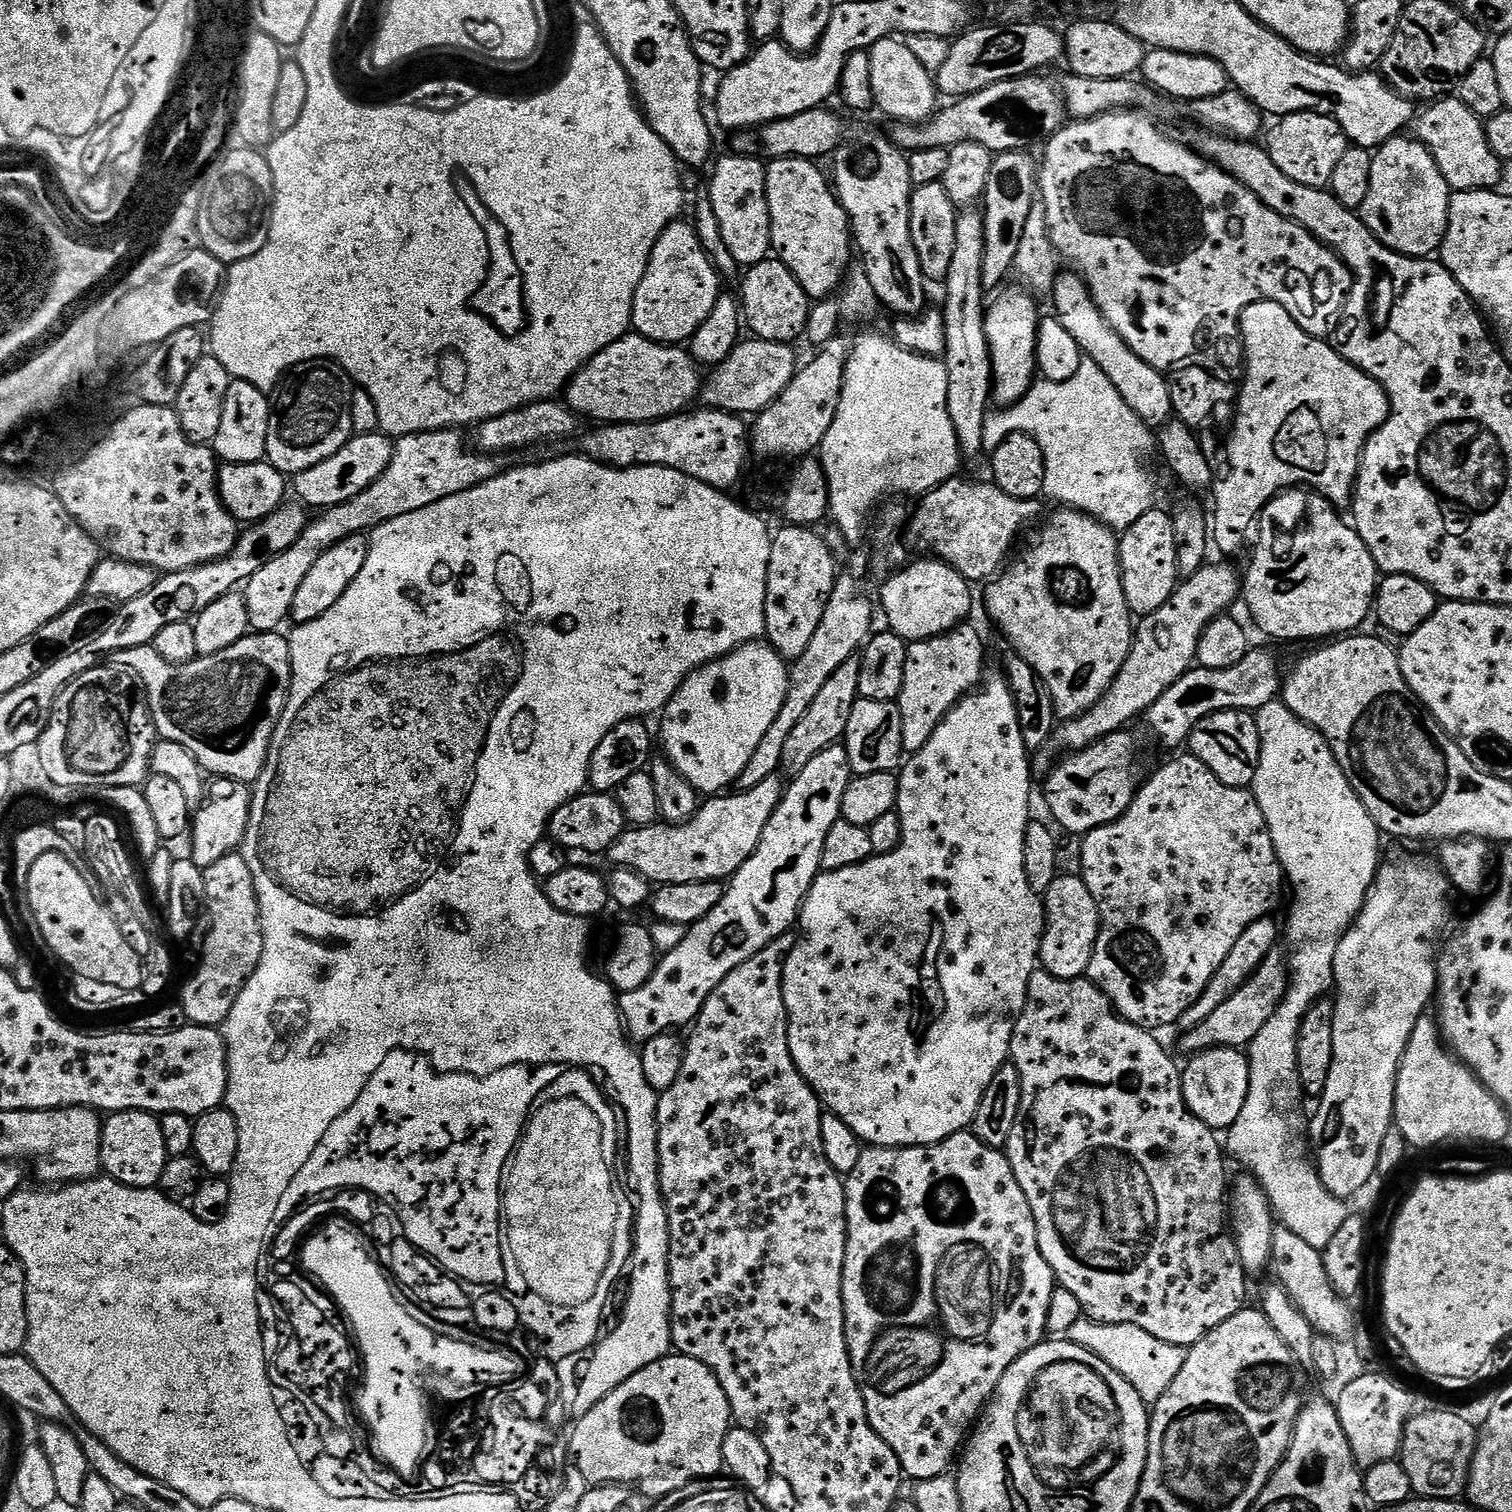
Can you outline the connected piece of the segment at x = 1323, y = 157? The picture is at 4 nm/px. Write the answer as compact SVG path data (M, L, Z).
M1295 112L1289 116L1279 117L1273 124L1276 125L1268 136L1266 147L1270 158L1274 158L1274 166L1278 166L1278 170L1282 170L1286 178L1302 182L1302 186L1327 189L1334 178L1338 161L1350 147L1349 138L1342 126L1338 126L1334 118L1317 112Z

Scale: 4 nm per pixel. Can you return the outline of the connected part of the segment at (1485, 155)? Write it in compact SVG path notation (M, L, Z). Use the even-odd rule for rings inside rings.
M1441 98L1429 103L1424 113L1414 120L1415 139L1430 150L1442 178L1446 178L1452 192L1492 190L1500 180L1502 162L1490 150L1490 142L1484 133L1485 121L1470 110L1459 98Z

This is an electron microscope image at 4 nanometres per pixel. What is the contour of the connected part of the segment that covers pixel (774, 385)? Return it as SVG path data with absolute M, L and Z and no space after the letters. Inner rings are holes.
M759 338L747 339L741 339L729 357L707 373L698 393L699 399L704 399L703 407L733 414L759 414L765 412L796 377L798 363L792 344L775 344Z

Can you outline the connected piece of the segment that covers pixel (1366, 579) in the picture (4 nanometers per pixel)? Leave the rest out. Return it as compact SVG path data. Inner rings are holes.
M1300 486L1277 496L1274 508L1284 512L1288 520L1294 519L1296 512L1304 516L1305 528L1300 528L1297 532L1275 532L1272 528L1261 530L1260 545L1248 568L1248 580L1246 576L1242 584L1242 600L1248 603L1248 612L1252 615L1253 622L1266 635L1273 636L1276 640L1324 642L1329 638L1343 638L1363 629L1360 627L1367 622L1368 616L1370 620L1374 612L1378 569L1366 542L1362 542L1355 527L1347 519L1344 521L1340 517L1343 515L1325 496L1313 494Z

